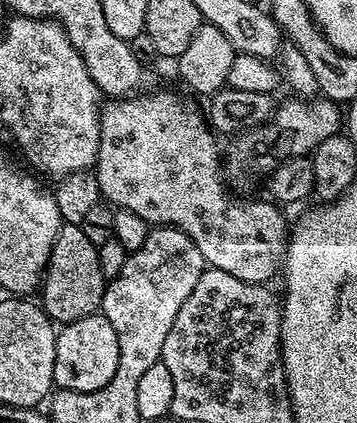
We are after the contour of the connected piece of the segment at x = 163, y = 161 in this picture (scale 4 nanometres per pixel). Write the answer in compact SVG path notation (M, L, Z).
M153 92L135 94L125 98L110 98L101 105L100 146L98 147L98 157L94 160L92 175L98 179L98 188L102 191L103 198L108 203L114 204L115 209L132 210L132 214L144 218L144 222L148 222L152 226L178 228L184 234L188 234L188 238L192 238L192 242L196 242L196 250L200 250L200 254L206 259L209 267L224 270L224 274L232 274L232 278L240 278L240 282L248 282L249 284L266 284L270 282L270 279L277 272L279 275L286 259L286 242L290 238L290 228L288 227L288 220L286 224L285 214L282 213L285 211L266 198L261 198L262 200L241 200L238 196L229 196L226 193L226 186L222 182L222 168L218 165L218 144L214 141L216 136L208 127L203 113L201 116L188 101L181 100L174 92Z

